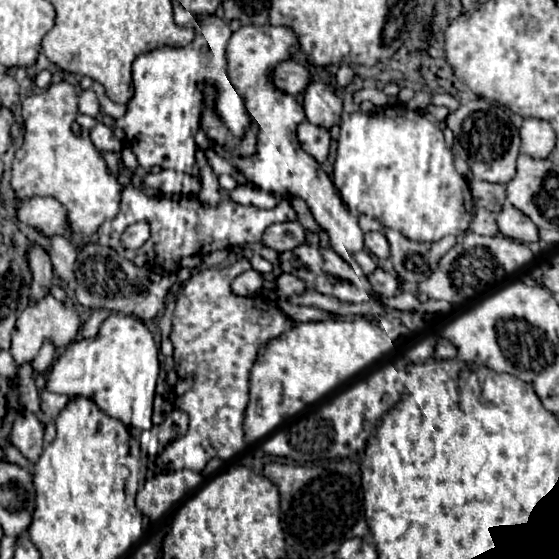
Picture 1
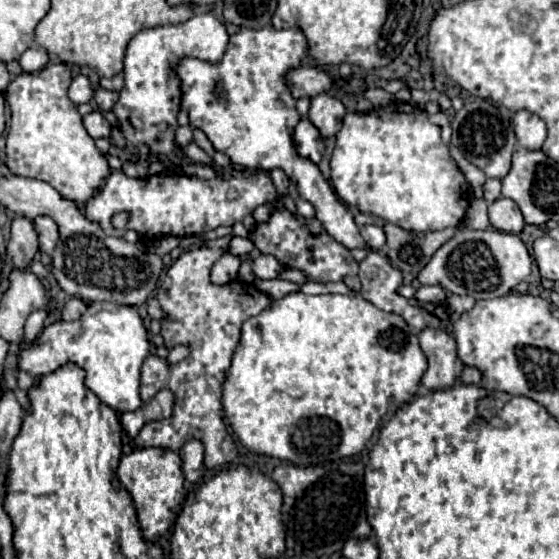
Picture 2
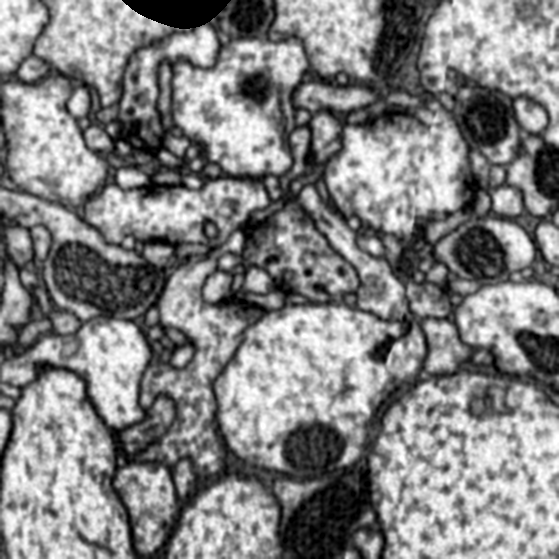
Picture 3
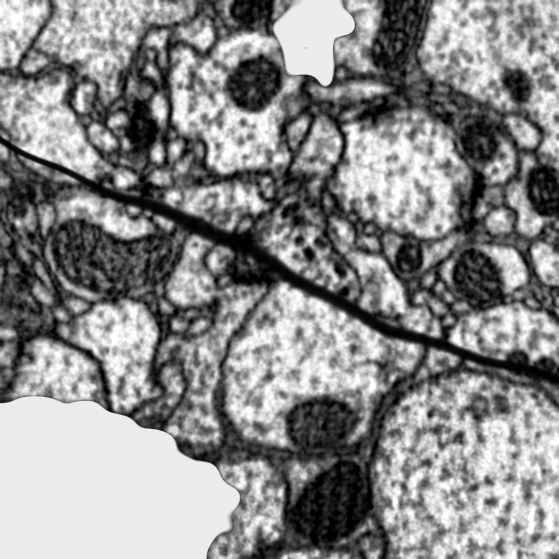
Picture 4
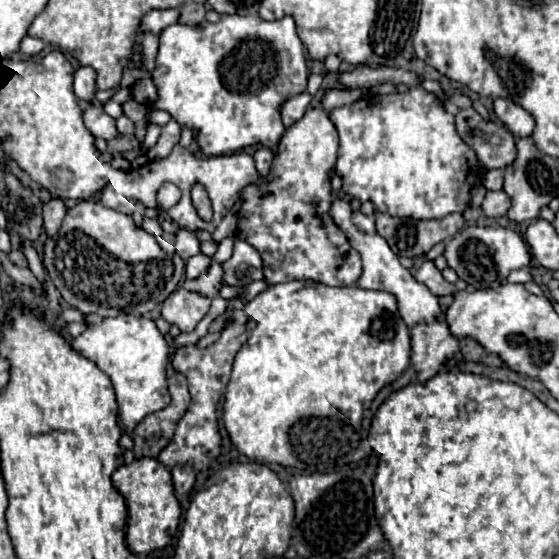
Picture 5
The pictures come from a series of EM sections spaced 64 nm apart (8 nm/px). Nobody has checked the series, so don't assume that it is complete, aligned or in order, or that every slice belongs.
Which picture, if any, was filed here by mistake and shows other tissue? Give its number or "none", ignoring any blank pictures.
none

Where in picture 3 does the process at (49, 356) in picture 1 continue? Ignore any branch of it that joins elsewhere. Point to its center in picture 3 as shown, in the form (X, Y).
(29, 336)

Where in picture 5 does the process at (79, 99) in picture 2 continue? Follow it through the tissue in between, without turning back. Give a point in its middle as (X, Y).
(85, 77)

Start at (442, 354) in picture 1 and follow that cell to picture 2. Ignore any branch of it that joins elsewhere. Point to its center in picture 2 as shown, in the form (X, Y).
(471, 375)

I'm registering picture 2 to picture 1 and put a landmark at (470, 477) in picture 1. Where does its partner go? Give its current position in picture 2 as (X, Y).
(484, 496)

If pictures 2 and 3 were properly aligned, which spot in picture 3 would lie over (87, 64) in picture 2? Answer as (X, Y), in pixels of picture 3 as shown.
(84, 76)

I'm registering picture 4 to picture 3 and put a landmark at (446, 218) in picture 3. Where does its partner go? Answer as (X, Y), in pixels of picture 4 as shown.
(439, 240)

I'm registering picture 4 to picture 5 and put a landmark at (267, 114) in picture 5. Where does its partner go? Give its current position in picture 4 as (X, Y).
(270, 132)

